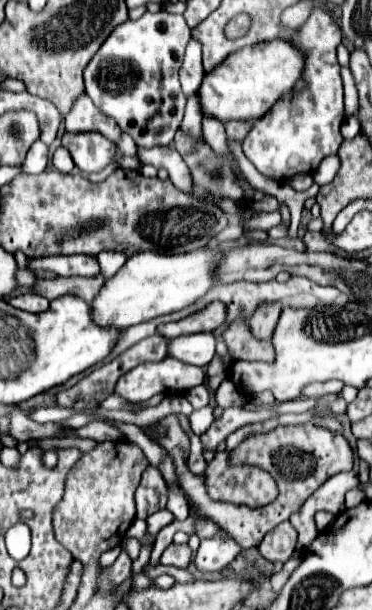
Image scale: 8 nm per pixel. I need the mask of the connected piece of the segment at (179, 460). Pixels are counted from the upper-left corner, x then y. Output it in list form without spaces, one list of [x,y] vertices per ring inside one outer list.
[[[311,422],[307,424],[299,424],[299,426],[279,426],[267,434],[257,434],[257,436],[249,436],[241,446],[237,446],[231,452],[233,464],[255,464],[265,468],[279,486],[279,498],[273,504],[261,506],[261,508],[249,508],[249,506],[237,506],[237,504],[227,504],[227,502],[213,502],[207,492],[203,490],[203,478],[191,474],[185,466],[185,452],[183,448],[173,448],[169,452],[177,478],[179,478],[179,486],[183,488],[187,500],[193,506],[193,514],[189,514],[187,520],[183,522],[171,522],[169,526],[165,526],[155,540],[153,552],[151,552],[151,560],[149,566],[157,566],[159,564],[159,556],[163,554],[163,550],[171,544],[173,534],[177,530],[187,532],[189,536],[195,532],[195,520],[197,518],[205,518],[205,520],[213,520],[217,522],[223,530],[227,530],[229,534],[235,536],[235,540],[239,542],[239,546],[243,548],[253,548],[259,546],[261,540],[265,538],[267,532],[271,532],[277,524],[289,520],[291,514],[295,514],[303,502],[319,488],[323,486],[333,474],[345,472],[353,468],[353,450],[349,446],[349,442],[339,436],[339,434],[331,434],[327,428],[319,428]]]

